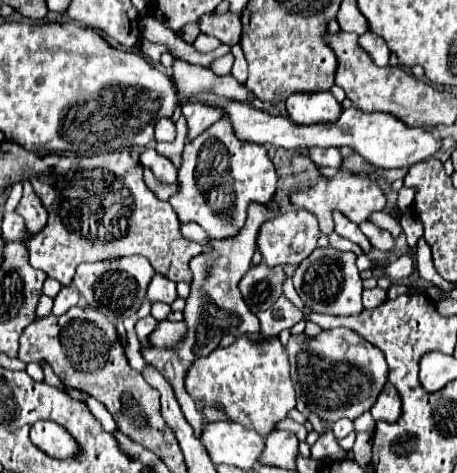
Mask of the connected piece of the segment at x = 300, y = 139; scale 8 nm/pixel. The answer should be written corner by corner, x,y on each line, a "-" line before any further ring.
198,93
190,97
188,101
204,101
210,105
216,105
224,109
224,113
230,117
234,131
238,139
260,143
260,145
274,145
282,149
308,149
308,147
352,147
364,161
368,161
374,167
380,169
408,169
414,163
426,161
436,155
440,149
440,139
422,127
408,127
404,121
398,121
398,117
390,113
364,113
356,107
344,109
334,121
334,125
292,125
288,117
272,117
270,113
264,113
260,109
254,109
252,105
222,99
212,93

